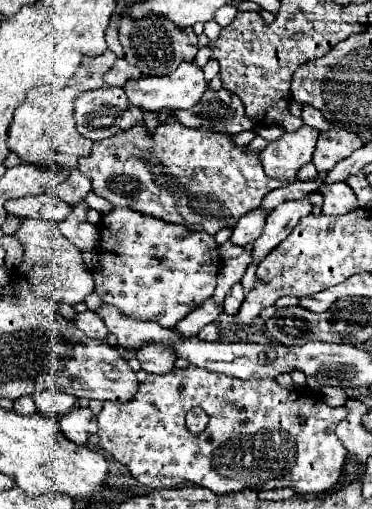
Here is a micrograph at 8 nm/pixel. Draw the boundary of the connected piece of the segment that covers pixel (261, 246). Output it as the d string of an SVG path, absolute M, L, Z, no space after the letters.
M304 198L296 202L284 202L284 206L278 206L268 214L268 222L264 226L262 236L252 246L252 260L258 264L262 262L282 240L288 238L292 228L302 216L308 216L312 212L312 204Z

